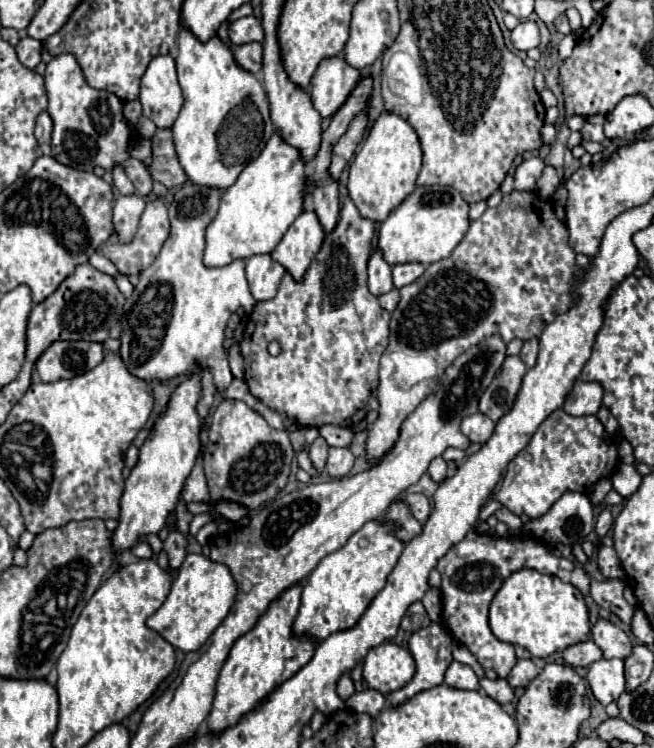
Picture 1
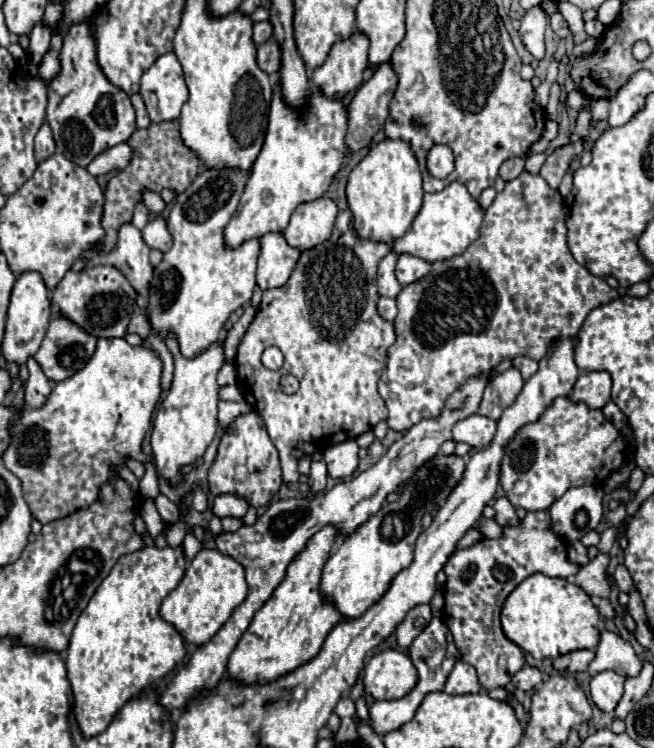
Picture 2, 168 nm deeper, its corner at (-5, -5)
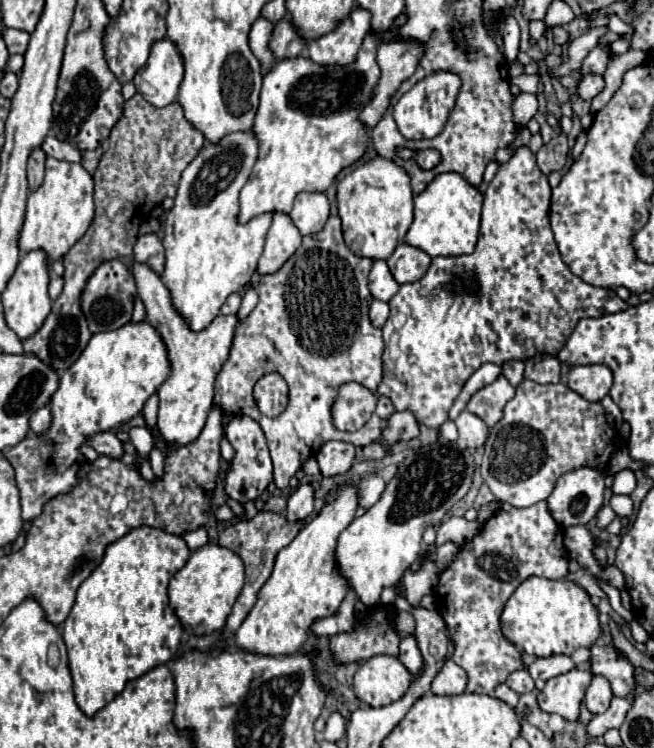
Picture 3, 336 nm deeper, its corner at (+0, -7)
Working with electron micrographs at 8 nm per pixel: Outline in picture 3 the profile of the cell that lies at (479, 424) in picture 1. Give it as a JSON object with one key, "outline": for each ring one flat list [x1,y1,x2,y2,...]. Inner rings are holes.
{"outline":[[461,411,459,417,455,419,457,431,459,431,459,439,465,441,465,445,469,449,481,447,487,439,487,425,483,419,479,419,477,415,469,413,469,411]]}

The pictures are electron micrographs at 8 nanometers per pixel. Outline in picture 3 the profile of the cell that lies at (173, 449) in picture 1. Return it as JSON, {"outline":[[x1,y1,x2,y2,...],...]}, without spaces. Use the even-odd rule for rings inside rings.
{"outline":[[131,263,131,271,137,283,139,299,145,303,147,309,147,321,159,331,167,345,169,361,171,361,171,375,169,379,159,387,159,417,157,427,165,443,185,445,199,437,207,415,213,405,213,385,215,377,221,371,223,363,229,357,229,349,235,337,235,327,239,323,237,315,217,315,211,325,203,331,191,331,187,321,177,313,169,289,163,285,161,277,151,271,143,263]]}

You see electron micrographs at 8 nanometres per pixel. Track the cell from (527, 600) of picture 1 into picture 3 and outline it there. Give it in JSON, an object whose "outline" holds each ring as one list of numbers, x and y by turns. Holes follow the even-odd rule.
{"outline":[[529,577,515,589,515,593,509,597,509,601,505,603,505,609,501,613,501,629,503,629,503,635,511,643,519,645,525,653,535,655,535,657,549,657,555,653,573,655,579,647,591,647,601,637,599,613,597,613,595,605,591,603,587,591,581,589,573,581,567,581,567,579,551,581,545,577]]}

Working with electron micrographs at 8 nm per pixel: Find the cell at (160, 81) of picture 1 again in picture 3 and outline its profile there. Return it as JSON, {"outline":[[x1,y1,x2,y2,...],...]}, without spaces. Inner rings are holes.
{"outline":[[159,39,151,45,147,63,135,73,137,91,155,107,165,107,177,99,183,81,183,57,171,39]]}

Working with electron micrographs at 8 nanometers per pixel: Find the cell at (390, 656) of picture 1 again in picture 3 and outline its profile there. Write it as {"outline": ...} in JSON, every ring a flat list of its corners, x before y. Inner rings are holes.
{"outline":[[375,655,367,659,353,679,355,695,371,705,383,707,399,701,411,685,411,673,405,665,391,655]]}

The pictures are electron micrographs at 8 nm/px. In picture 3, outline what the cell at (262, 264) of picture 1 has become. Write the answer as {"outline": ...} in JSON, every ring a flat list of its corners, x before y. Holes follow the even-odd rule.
{"outline":[[275,213,273,223,267,233,265,241,265,251,259,259,259,271,261,275,265,273,275,273,301,245,301,233,295,229,295,223,287,213]]}

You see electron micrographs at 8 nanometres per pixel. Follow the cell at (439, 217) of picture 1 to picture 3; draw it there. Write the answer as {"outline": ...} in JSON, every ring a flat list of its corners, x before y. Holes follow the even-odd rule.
{"outline":[[441,173,427,185,427,189,413,199,413,223,405,235,405,243,423,249,429,257,473,253,479,237,483,193,459,173]]}

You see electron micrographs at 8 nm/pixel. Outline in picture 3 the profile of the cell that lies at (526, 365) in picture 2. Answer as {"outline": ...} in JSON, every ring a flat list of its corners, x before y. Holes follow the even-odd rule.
{"outline":[[507,361,501,365,501,373,503,377,507,377,507,381,517,387,521,381,523,381,523,371,525,371,525,365,523,361]]}

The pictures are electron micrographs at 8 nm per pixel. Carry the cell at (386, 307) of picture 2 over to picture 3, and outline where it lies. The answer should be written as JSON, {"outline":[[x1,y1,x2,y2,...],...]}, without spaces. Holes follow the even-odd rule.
{"outline":[[375,299,375,301,371,303,369,317,371,317,371,323,373,323,375,327,383,327,385,321,387,321,387,317,389,317,389,305]]}

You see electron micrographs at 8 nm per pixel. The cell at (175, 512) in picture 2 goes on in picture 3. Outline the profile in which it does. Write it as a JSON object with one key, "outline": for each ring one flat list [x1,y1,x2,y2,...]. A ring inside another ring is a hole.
{"outline":[[131,427,129,429,129,439,131,443,135,445,137,453,139,453,139,467,141,467,141,475,147,479,147,481,153,481,155,473,151,471,151,465,149,465,149,453,153,449,153,435,147,427]]}

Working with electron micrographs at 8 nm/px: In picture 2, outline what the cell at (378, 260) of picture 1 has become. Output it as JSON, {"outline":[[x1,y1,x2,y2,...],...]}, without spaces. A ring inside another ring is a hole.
{"outline":[[390,251,378,265,378,291,382,297,396,297,402,289,402,285,394,275,394,267,396,267,396,255]]}

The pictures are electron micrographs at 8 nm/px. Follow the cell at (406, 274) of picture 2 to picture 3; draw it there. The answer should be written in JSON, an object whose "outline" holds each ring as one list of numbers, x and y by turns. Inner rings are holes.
{"outline":[[399,243,395,253,387,259,387,265,397,283,419,281,427,271,429,263,431,263,431,257,427,253,407,243]]}

